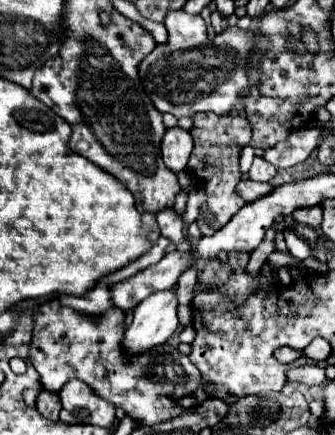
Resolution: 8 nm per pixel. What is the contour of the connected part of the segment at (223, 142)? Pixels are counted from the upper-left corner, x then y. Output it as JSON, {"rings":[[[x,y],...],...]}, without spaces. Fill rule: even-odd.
{"rings":[[[200,112],[194,116],[194,128],[190,130],[190,134],[194,138],[194,152],[190,156],[188,168],[194,172],[198,180],[206,184],[206,194],[208,194],[208,200],[200,208],[200,216],[196,222],[204,236],[212,236],[222,226],[226,226],[230,218],[246,204],[236,194],[236,184],[242,176],[238,168],[238,158],[240,158],[240,150],[250,142],[252,130],[246,116],[242,114],[214,116],[214,112]]]}

